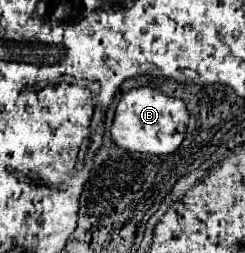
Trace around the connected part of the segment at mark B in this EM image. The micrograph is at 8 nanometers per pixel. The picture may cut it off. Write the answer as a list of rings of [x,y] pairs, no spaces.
[[[137,87],[121,97],[115,111],[115,121],[111,125],[111,139],[117,147],[129,153],[169,155],[181,145],[187,119],[189,113],[181,99],[171,99],[151,87]]]

